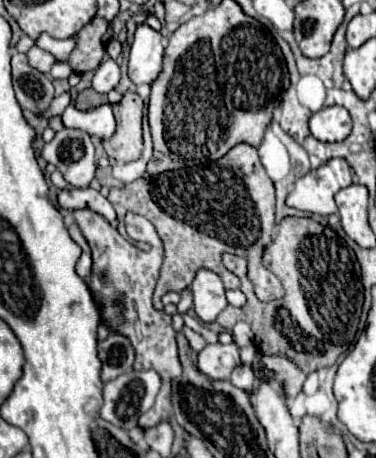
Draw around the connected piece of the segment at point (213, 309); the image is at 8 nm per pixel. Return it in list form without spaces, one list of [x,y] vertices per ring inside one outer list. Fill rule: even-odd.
[[[201,268],[191,284],[191,292],[193,292],[193,308],[199,320],[205,324],[213,324],[227,306],[221,278],[215,272]]]

